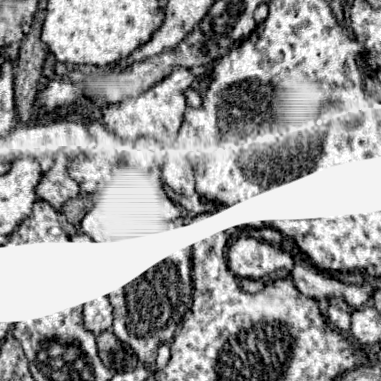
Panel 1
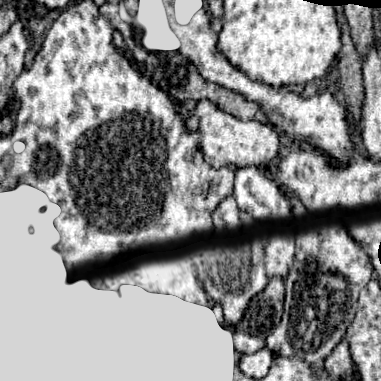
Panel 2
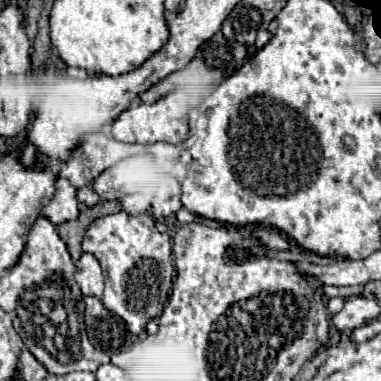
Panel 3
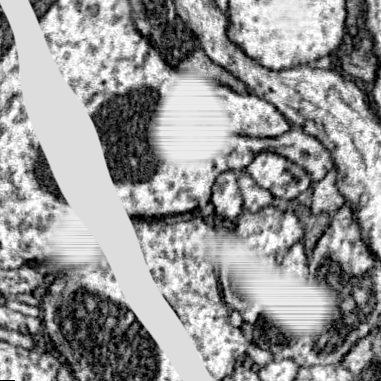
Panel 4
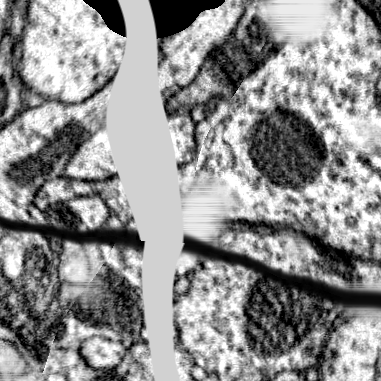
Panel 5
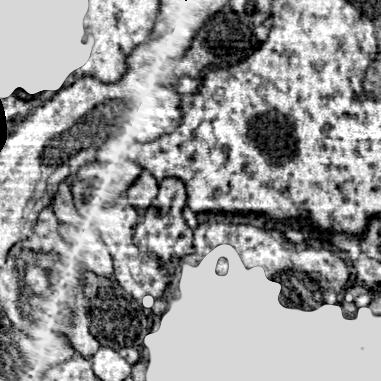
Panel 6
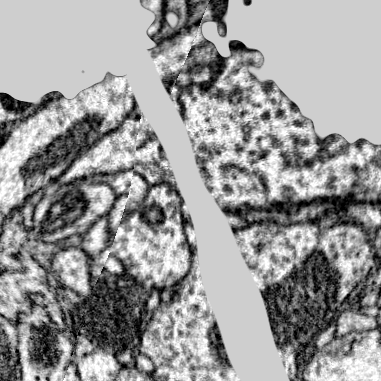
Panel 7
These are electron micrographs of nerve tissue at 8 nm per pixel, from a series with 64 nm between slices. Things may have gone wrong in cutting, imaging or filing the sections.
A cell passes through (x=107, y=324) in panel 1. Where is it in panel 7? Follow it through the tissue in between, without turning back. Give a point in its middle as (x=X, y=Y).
(x=70, y=266)

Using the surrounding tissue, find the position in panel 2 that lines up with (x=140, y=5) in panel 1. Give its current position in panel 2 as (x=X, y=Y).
(x=237, y=32)

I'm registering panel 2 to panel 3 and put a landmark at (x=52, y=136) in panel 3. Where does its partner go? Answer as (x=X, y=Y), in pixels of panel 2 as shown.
(x=340, y=157)

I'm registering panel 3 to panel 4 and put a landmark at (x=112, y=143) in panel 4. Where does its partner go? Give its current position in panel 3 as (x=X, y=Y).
(x=289, y=154)

